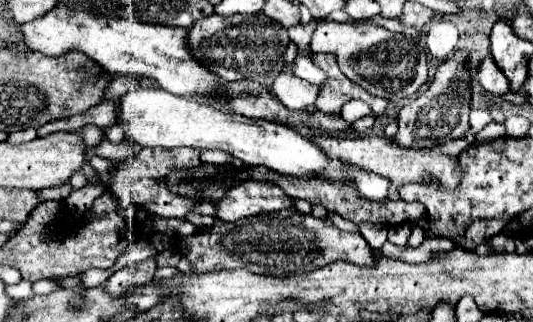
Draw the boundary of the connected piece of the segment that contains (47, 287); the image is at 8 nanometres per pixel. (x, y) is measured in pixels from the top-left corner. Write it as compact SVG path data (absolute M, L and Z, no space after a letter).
M42 279L32 284L32 289L37 295L45 295L61 288L59 284L52 280Z

